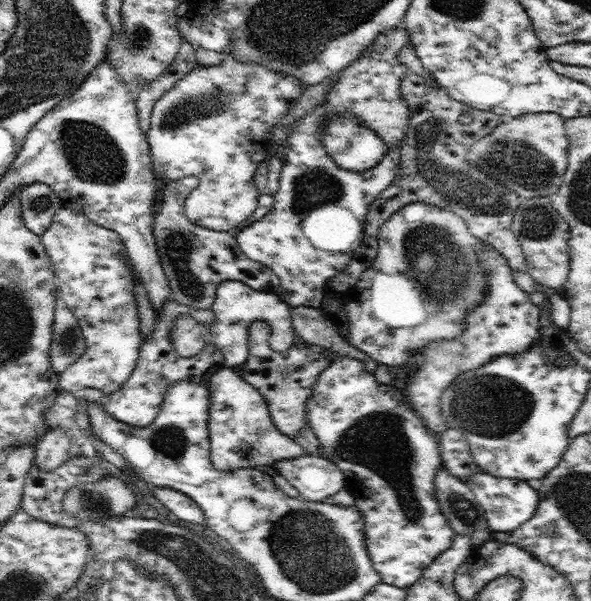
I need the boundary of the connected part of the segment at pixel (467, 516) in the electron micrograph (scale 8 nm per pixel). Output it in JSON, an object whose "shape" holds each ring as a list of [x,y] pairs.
{"shape":[[[441,468],[435,475],[434,486],[440,510],[456,533],[468,535],[472,546],[492,539],[493,530],[488,526],[484,508],[467,482]]]}

